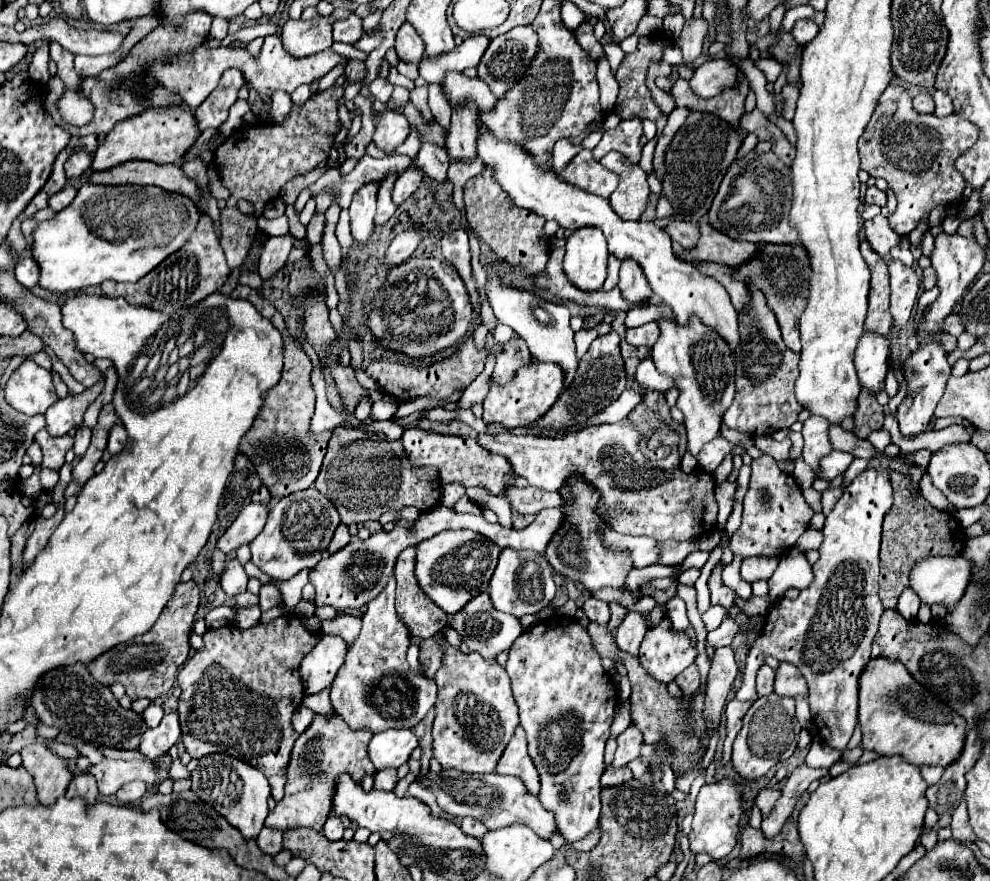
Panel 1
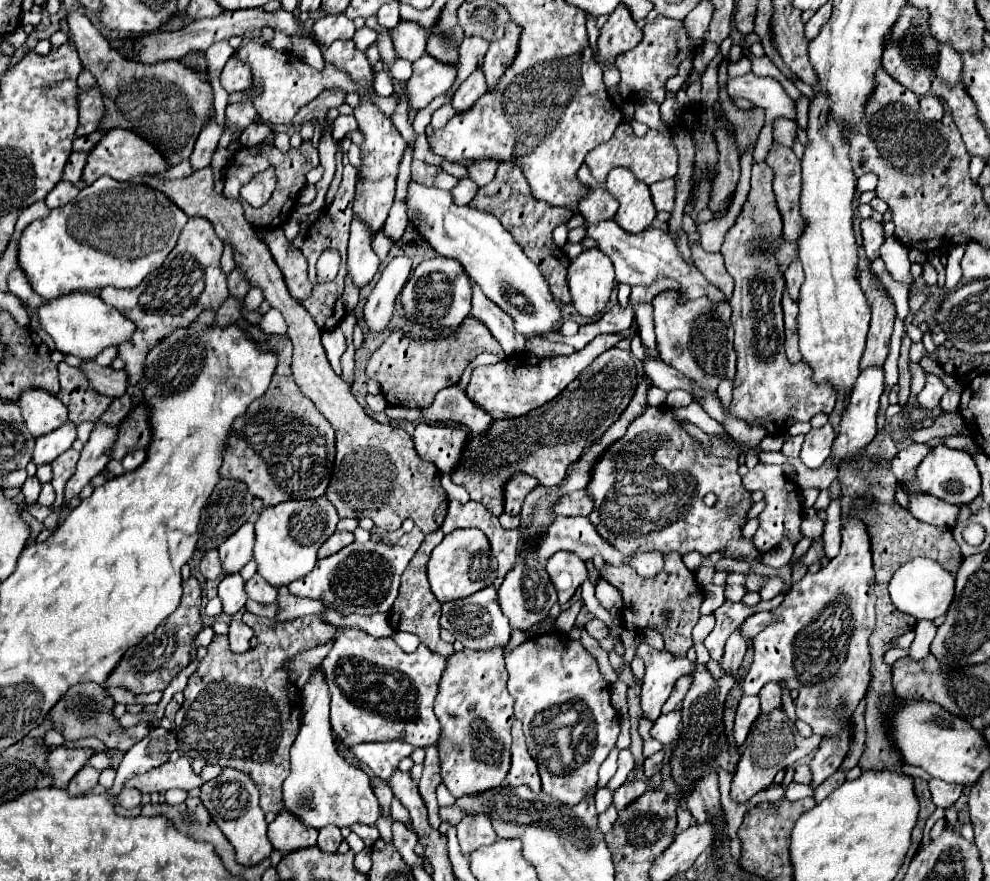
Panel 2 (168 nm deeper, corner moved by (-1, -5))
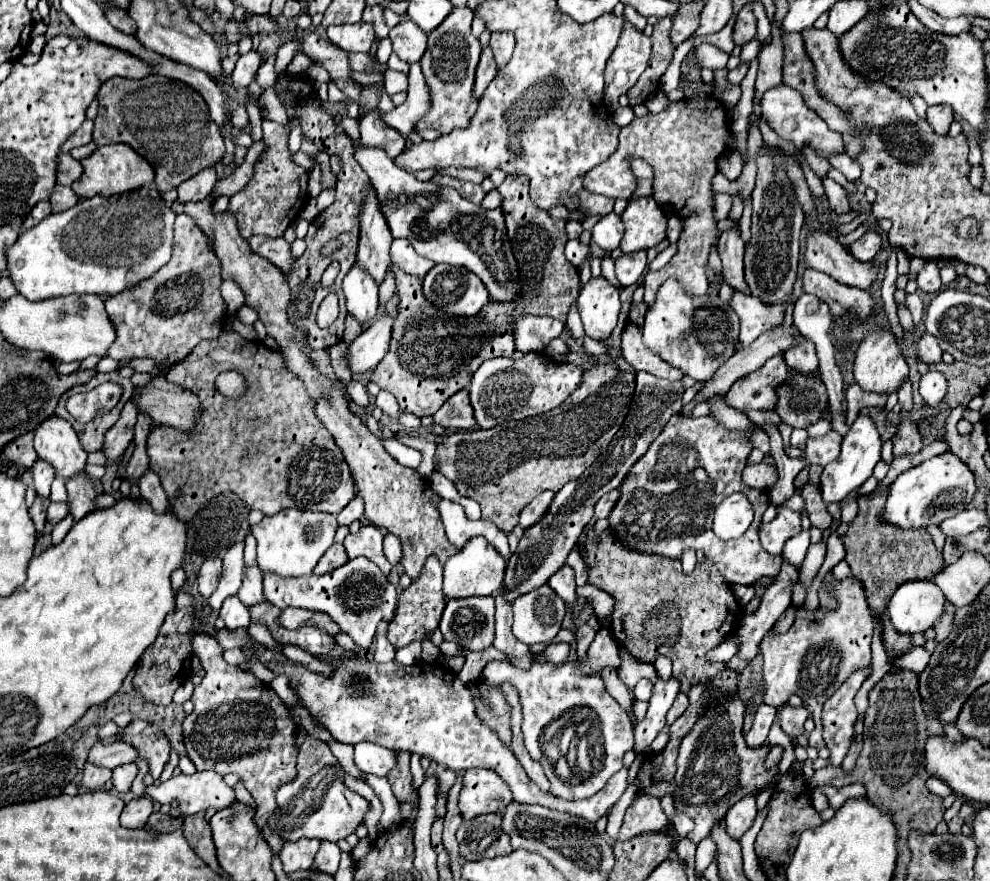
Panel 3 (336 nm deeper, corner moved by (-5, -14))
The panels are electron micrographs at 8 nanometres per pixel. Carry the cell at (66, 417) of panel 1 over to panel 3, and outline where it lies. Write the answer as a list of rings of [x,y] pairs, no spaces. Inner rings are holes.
[[[35,461],[35,465],[31,467],[31,475],[33,475],[33,485],[37,491],[37,497],[49,499],[51,481],[55,479],[55,471],[51,469],[51,465],[45,461]]]

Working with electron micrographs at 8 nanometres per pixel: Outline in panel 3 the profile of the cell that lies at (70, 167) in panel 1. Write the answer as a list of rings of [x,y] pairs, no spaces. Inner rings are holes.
[[[61,153],[57,159],[57,183],[59,185],[71,185],[81,175],[83,167],[77,159],[73,159],[69,153]]]

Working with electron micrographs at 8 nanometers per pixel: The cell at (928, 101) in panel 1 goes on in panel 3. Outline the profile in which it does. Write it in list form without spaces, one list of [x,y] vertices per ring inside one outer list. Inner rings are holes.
[[[935,105],[927,109],[927,123],[933,127],[937,135],[947,135],[949,125],[953,121],[953,111],[947,105]]]

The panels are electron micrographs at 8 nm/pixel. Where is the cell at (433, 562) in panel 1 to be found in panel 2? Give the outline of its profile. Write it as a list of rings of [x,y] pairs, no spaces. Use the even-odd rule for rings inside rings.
[[[463,528],[453,530],[447,534],[439,546],[431,552],[429,564],[427,564],[427,576],[433,594],[439,602],[453,602],[459,598],[467,598],[485,586],[495,584],[497,578],[497,562],[491,554],[491,546],[485,538],[485,534],[477,528]]]

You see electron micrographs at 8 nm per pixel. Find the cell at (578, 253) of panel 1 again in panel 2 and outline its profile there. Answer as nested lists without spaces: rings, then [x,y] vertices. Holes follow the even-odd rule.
[[[587,248],[569,264],[567,282],[575,310],[591,318],[601,312],[615,286],[611,260],[599,248]]]

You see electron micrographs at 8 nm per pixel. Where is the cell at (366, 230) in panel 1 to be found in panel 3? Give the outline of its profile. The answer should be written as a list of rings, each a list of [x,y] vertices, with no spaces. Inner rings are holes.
[[[355,265],[343,279],[343,293],[347,313],[361,325],[369,325],[379,311],[377,283],[361,267]]]

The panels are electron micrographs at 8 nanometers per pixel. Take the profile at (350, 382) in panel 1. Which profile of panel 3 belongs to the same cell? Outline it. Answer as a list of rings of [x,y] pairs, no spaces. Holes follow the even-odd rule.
[[[253,235],[249,239],[249,243],[251,243],[251,251],[255,251],[257,255],[269,259],[283,273],[291,271],[293,257],[291,257],[289,243],[283,237],[281,239],[271,239],[271,237],[265,237],[265,235]]]

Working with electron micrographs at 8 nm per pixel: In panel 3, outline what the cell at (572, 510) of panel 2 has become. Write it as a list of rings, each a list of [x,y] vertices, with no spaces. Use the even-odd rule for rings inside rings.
[[[613,489],[609,491],[607,495],[603,495],[597,505],[595,505],[595,519],[603,519],[603,517],[609,517],[611,509],[615,507],[615,503],[619,501],[619,489]]]

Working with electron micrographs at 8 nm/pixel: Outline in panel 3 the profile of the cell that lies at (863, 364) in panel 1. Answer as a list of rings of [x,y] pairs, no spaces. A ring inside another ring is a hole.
[[[859,415],[855,419],[855,423],[851,425],[847,437],[843,437],[841,455],[823,469],[821,483],[819,483],[823,501],[825,503],[839,503],[839,501],[843,501],[849,493],[859,489],[873,475],[873,469],[879,463],[879,459],[881,459],[881,439],[879,439],[877,427],[875,427],[871,417]]]

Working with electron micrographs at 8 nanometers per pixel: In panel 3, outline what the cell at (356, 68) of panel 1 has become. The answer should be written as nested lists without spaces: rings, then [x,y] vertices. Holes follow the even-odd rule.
[[[263,141],[253,143],[251,149],[247,151],[243,163],[241,163],[241,165],[239,165],[227,179],[217,181],[217,185],[213,187],[213,195],[215,195],[215,199],[217,199],[217,197],[223,197],[223,195],[225,195],[225,197],[235,195],[235,193],[249,181],[249,179],[251,179],[251,173],[253,173],[255,159],[259,159],[261,153],[263,153]]]

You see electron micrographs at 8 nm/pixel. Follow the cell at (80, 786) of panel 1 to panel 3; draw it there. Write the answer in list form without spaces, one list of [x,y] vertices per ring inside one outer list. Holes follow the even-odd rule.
[[[87,763],[85,765],[83,779],[81,779],[81,785],[87,787],[87,789],[99,789],[99,787],[105,785],[107,779],[111,779],[111,769],[105,769],[105,767],[97,767],[93,763]]]

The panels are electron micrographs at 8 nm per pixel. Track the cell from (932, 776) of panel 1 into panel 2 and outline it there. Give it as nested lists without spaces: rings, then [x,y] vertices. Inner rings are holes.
[[[929,780],[929,790],[931,790],[931,802],[937,806],[937,808],[949,808],[963,792],[961,786],[955,786],[955,784],[947,784],[943,780]]]

